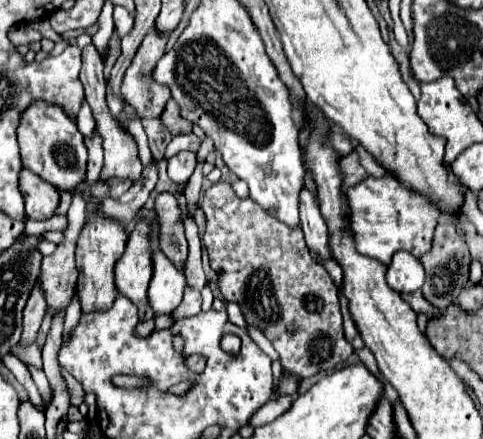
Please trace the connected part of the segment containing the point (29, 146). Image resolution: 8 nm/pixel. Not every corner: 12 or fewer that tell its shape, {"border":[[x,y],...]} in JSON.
{"border":[[32,102],[22,166],[58,190],[84,180],[84,136],[62,106]]}

